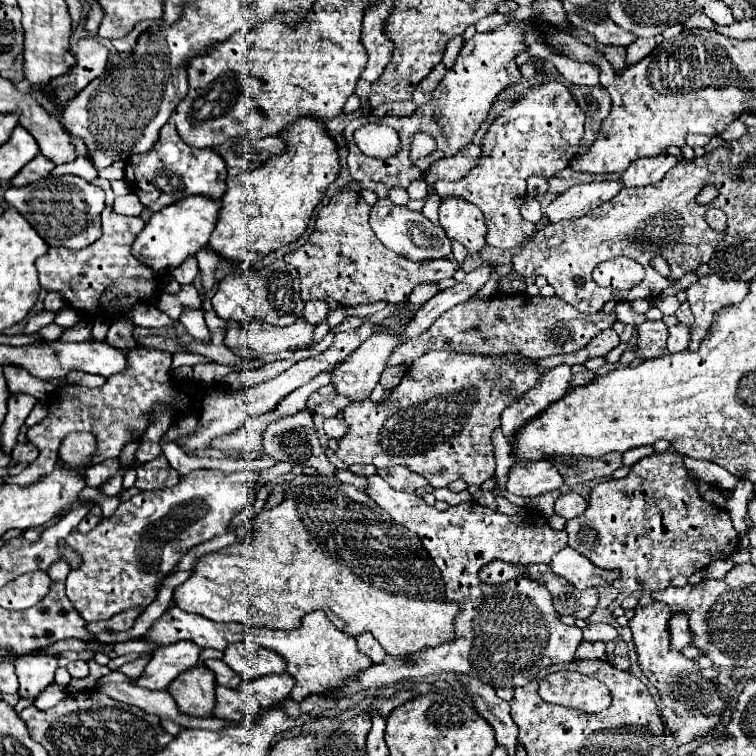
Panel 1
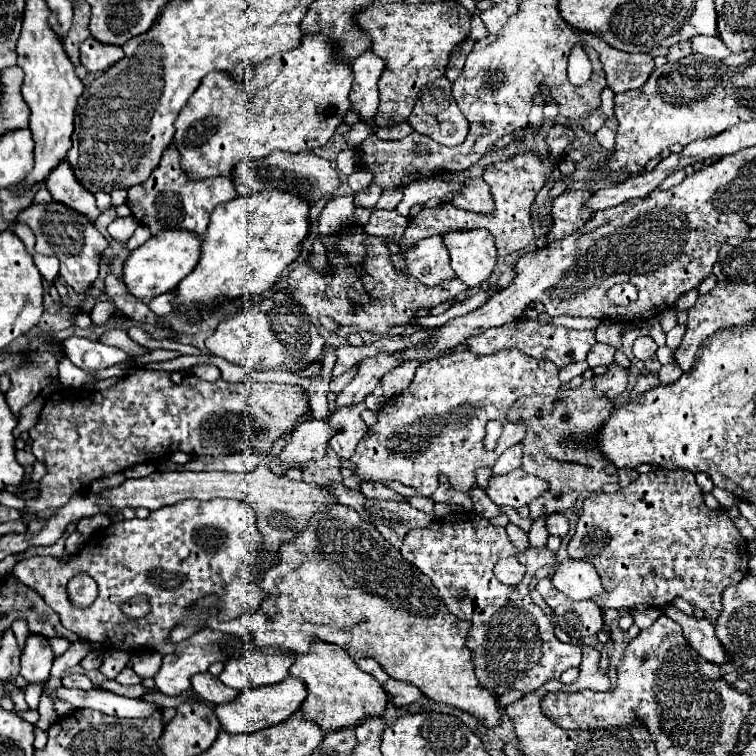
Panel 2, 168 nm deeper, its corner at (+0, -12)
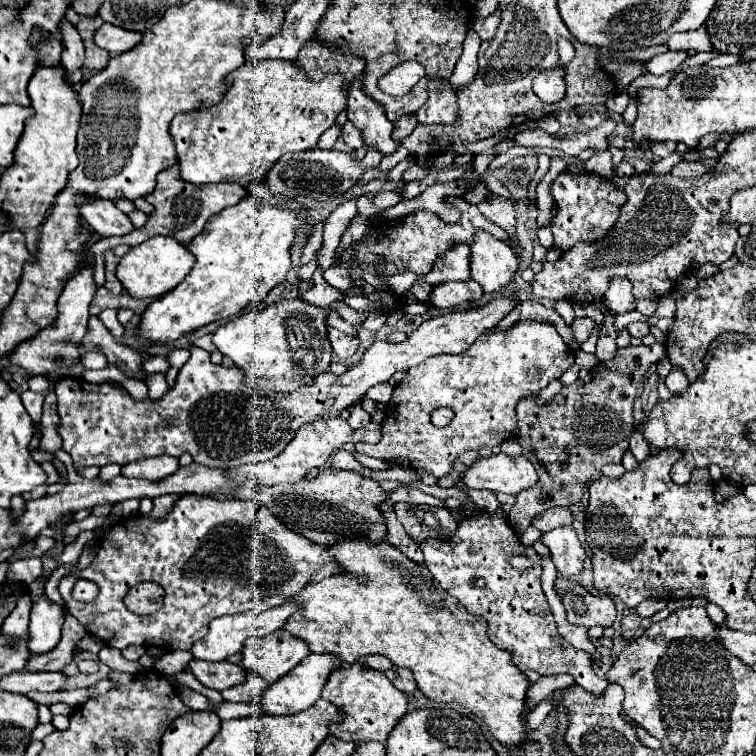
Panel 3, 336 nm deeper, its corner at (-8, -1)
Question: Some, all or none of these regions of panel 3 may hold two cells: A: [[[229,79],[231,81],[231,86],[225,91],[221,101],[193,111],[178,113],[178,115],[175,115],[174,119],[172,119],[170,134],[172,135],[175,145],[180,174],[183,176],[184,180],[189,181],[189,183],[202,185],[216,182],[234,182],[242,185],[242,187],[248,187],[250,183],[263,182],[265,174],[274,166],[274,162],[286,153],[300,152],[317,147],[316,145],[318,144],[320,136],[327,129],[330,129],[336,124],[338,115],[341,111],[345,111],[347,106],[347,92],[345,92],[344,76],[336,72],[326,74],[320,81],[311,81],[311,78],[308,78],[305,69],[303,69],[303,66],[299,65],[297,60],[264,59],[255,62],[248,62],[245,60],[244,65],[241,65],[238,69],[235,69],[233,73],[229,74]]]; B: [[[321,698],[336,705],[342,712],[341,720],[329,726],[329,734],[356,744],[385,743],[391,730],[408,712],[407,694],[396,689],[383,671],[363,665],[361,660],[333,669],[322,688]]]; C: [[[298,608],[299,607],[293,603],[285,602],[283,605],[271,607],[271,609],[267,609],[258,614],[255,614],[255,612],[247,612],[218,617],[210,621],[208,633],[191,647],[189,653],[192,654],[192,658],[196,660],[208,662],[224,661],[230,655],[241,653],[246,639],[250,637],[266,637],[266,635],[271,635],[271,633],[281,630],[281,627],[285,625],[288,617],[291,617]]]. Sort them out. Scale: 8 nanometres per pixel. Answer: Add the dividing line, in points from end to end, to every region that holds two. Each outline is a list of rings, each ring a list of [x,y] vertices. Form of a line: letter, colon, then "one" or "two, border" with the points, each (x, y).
A: one
B: one
C: one

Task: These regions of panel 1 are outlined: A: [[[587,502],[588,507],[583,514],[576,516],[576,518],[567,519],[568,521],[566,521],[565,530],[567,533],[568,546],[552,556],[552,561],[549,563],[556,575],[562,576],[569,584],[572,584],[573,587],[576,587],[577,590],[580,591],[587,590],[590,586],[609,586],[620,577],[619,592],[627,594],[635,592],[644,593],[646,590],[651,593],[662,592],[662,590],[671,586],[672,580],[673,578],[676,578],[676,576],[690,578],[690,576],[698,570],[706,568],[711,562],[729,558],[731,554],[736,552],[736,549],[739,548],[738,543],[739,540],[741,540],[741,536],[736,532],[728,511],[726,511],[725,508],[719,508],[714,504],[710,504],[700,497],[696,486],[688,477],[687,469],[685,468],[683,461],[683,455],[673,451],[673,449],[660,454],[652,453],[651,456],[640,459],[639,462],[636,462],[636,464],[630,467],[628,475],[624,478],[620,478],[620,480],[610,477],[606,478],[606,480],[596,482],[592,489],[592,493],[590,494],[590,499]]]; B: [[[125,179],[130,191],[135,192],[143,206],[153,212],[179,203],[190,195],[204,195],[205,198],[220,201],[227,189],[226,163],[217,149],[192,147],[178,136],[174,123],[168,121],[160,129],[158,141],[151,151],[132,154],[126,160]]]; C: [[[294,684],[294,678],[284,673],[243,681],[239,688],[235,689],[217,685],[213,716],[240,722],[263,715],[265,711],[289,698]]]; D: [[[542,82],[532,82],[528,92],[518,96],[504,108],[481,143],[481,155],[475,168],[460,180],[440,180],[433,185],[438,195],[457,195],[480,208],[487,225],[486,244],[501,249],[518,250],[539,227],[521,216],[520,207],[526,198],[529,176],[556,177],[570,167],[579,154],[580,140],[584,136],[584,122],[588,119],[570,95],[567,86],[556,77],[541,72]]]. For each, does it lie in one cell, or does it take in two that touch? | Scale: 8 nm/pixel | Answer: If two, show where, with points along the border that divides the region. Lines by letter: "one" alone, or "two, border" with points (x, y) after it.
A: two, border (568, 546), (575, 549), (596, 566), (615, 570), (619, 576)
B: one
C: one
D: one

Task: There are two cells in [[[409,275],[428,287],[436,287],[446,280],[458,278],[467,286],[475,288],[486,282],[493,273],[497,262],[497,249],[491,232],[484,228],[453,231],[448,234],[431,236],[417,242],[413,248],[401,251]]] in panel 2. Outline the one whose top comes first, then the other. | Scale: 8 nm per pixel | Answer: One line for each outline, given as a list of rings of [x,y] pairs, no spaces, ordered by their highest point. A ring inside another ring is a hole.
[[[484,228],[465,231],[453,231],[443,236],[444,244],[449,253],[452,271],[467,286],[475,288],[486,282],[493,273],[497,262],[497,249],[491,232]]]
[[[440,235],[424,238],[413,248],[401,251],[409,275],[428,287],[436,287],[446,280],[456,278],[452,271],[449,253]]]

